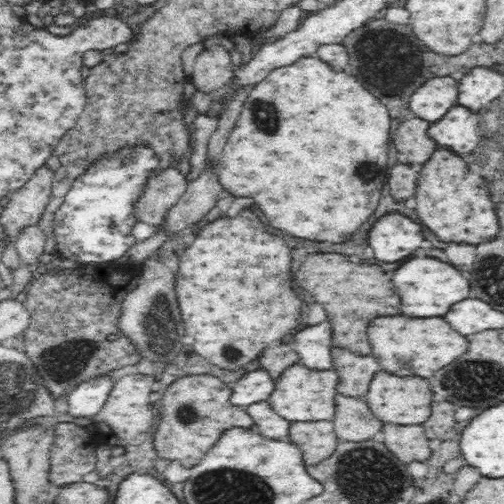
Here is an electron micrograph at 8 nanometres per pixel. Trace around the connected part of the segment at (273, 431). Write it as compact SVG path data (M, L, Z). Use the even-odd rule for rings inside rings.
M266 402L251 404L245 408L246 414L253 418L255 431L269 440L289 440L291 422L276 414L276 411Z

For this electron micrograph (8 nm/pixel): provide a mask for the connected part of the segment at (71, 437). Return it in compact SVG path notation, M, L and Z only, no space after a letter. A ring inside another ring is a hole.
M72 423L56 425L57 438L51 451L49 478L57 485L80 482L80 478L94 471L94 444L86 429Z

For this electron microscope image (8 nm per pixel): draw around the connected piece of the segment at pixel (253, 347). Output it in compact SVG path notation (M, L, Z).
M246 210L238 214L238 218L206 224L198 234L192 246L186 248L178 270L178 300L186 322L186 334L192 338L192 348L198 356L222 370L238 372L262 356L262 350L280 342L300 326L302 296L294 292L294 280L288 276L290 264L284 264L290 262L290 244L266 232L260 218Z

